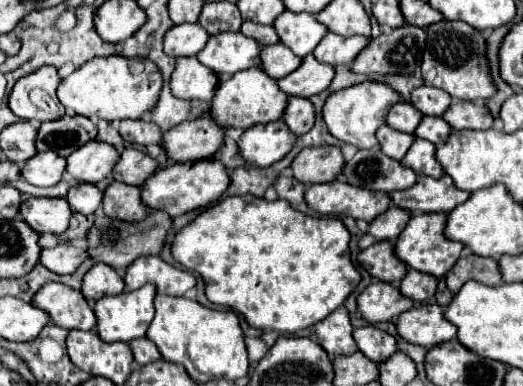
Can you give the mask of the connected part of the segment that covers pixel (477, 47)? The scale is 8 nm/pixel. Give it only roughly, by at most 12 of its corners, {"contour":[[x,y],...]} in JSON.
{"contour":[[465,22],[427,28],[423,84],[455,100],[495,94],[485,38]]}

